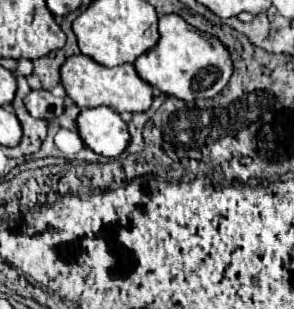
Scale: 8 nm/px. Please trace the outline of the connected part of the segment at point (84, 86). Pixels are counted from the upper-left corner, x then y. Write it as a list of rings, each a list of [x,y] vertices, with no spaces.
[[[73,55],[65,59],[65,65],[61,65],[61,83],[67,91],[67,97],[79,109],[107,105],[117,113],[123,113],[123,111],[141,113],[141,111],[147,111],[153,101],[151,87],[145,81],[141,81],[135,67],[129,63],[119,67],[103,67],[85,55]]]

